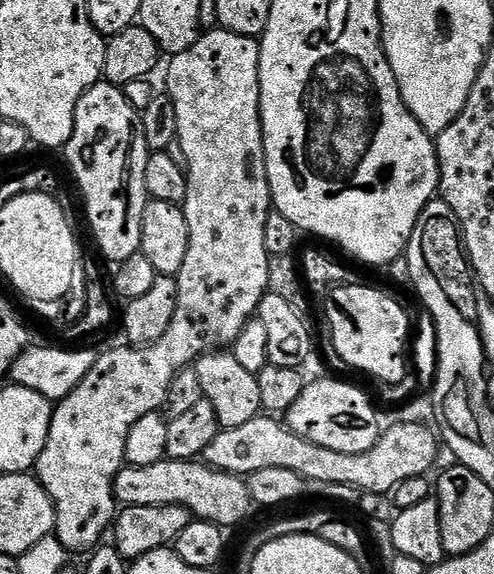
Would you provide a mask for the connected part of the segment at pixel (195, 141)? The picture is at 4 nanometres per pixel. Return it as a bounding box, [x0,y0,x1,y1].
[34,29,273,553]

